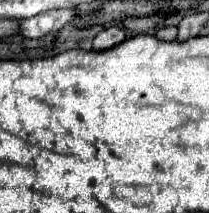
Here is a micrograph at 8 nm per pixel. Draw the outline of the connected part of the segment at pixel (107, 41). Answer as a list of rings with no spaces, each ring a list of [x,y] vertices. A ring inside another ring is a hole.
[[[107,26],[107,28],[103,28],[103,30],[95,36],[95,40],[93,40],[93,50],[107,50],[107,48],[111,48],[111,46],[121,44],[125,39],[125,32],[123,32],[121,28],[117,28],[117,26]]]

